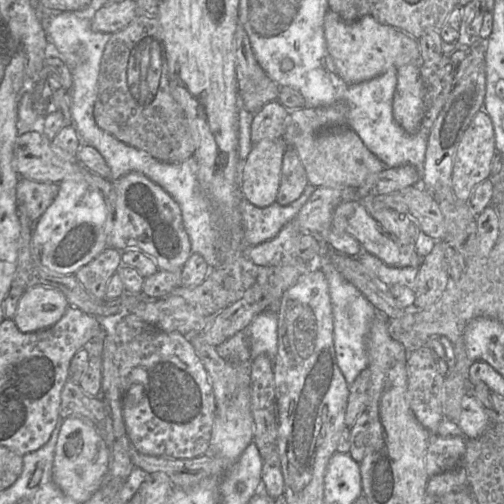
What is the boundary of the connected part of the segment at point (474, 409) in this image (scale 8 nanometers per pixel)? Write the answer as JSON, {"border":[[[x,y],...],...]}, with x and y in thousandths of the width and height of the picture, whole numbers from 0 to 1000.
{"border":[[[925,780],[915,796],[915,821],[907,835],[925,871],[952,867],[972,845],[972,829],[950,800],[933,780]]]}

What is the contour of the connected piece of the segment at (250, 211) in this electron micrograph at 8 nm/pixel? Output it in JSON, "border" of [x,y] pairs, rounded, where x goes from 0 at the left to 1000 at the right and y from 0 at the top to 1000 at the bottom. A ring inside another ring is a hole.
{"border":[[[611,363],[599,387],[567,409],[546,401],[514,413],[480,393],[474,415],[488,486],[512,486],[548,470],[556,456],[585,433],[625,375]]]}

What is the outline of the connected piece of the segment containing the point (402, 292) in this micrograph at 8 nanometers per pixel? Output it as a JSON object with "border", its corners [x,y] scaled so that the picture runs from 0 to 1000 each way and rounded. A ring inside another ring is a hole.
{"border":[[[718,498],[706,512],[768,567],[792,607],[800,611],[819,609],[831,532],[778,530],[726,498]]]}

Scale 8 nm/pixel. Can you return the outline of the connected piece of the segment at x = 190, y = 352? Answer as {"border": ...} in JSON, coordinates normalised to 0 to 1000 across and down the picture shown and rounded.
{"border":[[[250,623],[222,647],[242,790],[260,764],[286,768],[276,802],[244,804],[252,861],[266,889],[284,901],[347,911],[411,899],[429,796],[415,744],[379,679],[351,657],[321,657],[266,623]]]}

